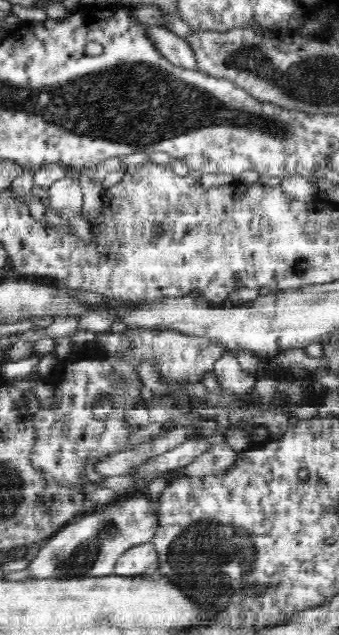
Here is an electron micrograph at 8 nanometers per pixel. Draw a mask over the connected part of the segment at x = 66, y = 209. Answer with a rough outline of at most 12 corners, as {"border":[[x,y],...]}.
{"border":[[67,175],[48,188],[48,203],[63,219],[82,215],[79,179]]}

